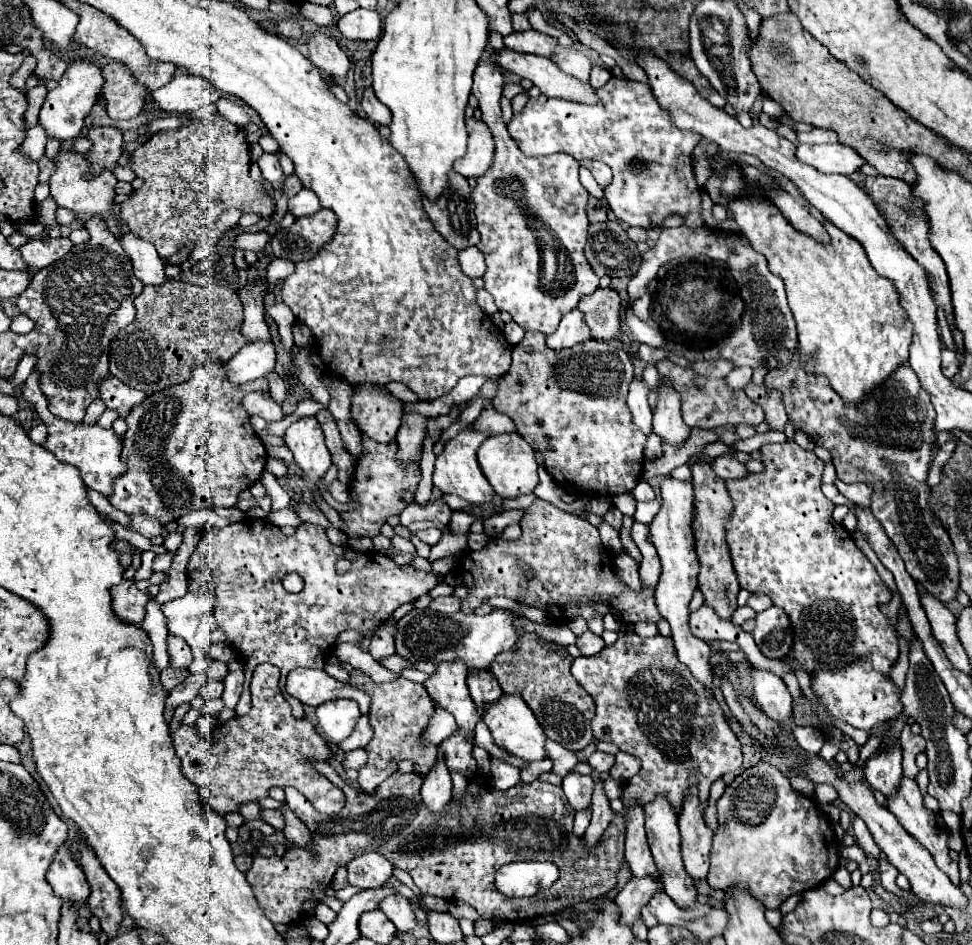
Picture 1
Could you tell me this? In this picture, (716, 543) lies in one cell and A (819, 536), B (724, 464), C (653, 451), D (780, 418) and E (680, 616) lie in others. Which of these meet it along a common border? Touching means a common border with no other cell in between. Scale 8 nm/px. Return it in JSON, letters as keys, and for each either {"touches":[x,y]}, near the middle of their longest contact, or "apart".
{"A":{"touches":[725,535]},"B":{"touches":[715,473]},"C":"apart","D":"apart","E":{"touches":[691,534]}}

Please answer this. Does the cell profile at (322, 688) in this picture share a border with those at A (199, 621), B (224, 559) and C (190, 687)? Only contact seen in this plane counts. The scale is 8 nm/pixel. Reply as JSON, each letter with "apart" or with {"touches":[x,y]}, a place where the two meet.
{"A":"apart","B":{"touches":[303,667]},"C":"apart"}

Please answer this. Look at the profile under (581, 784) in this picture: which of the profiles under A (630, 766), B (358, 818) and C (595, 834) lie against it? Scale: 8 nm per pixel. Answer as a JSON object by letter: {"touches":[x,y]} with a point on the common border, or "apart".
{"A":"apart","B":{"touches":[567,799]},"C":{"touches":[592,793]}}

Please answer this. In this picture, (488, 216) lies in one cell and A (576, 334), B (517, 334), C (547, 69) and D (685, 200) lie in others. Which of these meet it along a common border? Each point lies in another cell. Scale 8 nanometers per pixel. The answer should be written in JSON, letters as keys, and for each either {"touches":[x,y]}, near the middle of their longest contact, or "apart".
{"A":{"touches":[560,320]},"B":{"touches":[519,325]},"C":{"touches":[497,64]},"D":{"touches":[537,156]}}

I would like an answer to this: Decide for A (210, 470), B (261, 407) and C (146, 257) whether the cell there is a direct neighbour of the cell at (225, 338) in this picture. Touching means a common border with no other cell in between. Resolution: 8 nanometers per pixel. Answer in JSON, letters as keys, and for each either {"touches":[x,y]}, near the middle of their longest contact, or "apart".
{"A":{"touches":[187,379]},"B":"apart","C":{"touches":[157,286]}}

